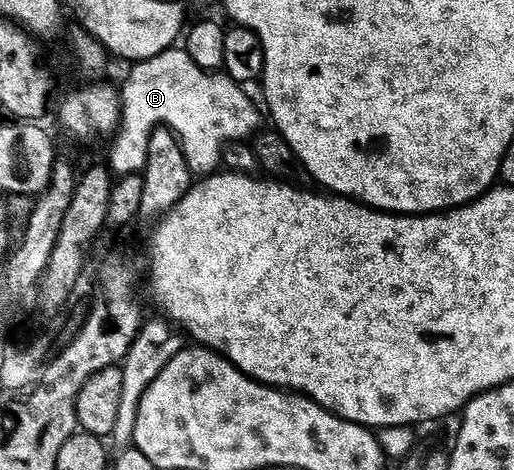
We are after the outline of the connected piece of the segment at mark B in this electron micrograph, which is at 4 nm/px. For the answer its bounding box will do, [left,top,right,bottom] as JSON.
[108,48,263,176]

